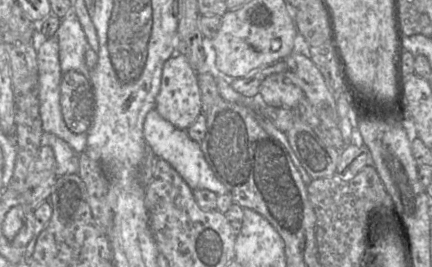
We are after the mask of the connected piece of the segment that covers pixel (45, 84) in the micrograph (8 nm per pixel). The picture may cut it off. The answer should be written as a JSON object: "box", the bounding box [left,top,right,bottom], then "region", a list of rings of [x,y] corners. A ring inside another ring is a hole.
{"box":[37,36,85,153],"region":[[[56,36],[47,38],[37,49],[38,97],[40,117],[45,132],[64,140],[76,153],[84,152],[85,133],[73,133],[66,126],[60,107],[59,45]]]}

